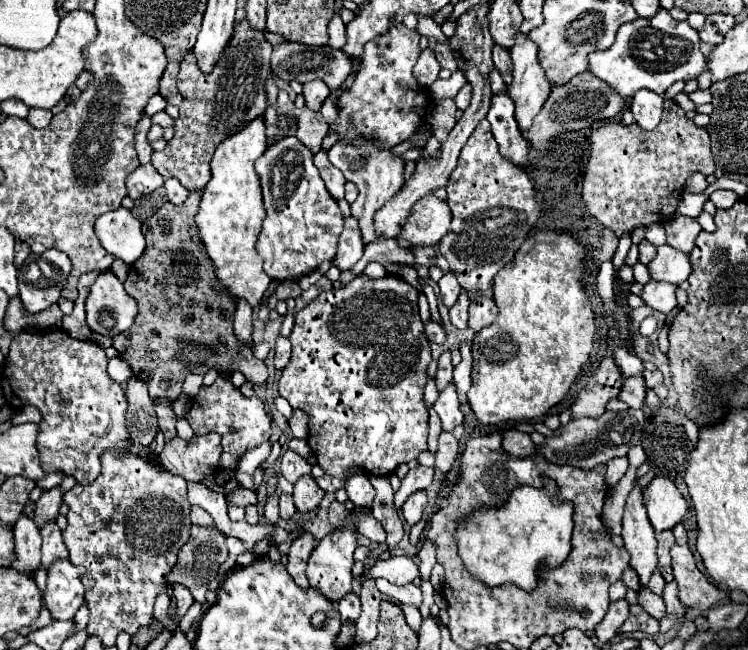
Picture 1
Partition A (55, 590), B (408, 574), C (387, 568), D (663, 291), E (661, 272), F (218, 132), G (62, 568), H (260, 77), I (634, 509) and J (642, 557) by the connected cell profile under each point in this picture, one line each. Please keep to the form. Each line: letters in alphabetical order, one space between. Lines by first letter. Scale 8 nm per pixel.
A G
B C
D
E
F H
I J

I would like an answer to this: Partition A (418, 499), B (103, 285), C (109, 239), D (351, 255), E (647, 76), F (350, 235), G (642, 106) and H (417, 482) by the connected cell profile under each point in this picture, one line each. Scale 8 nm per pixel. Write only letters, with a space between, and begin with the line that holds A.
A
B
C
D F
E
G
H

